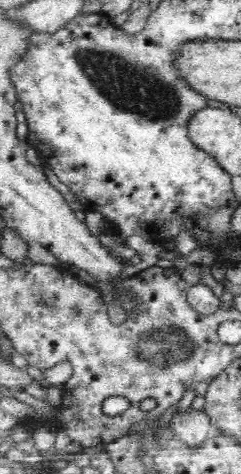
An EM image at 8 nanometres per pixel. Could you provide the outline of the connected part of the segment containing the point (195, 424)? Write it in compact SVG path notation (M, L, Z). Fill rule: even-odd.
M184 409L177 411L170 417L170 430L174 437L184 441L190 447L200 445L204 439L213 434L210 417L200 409Z

